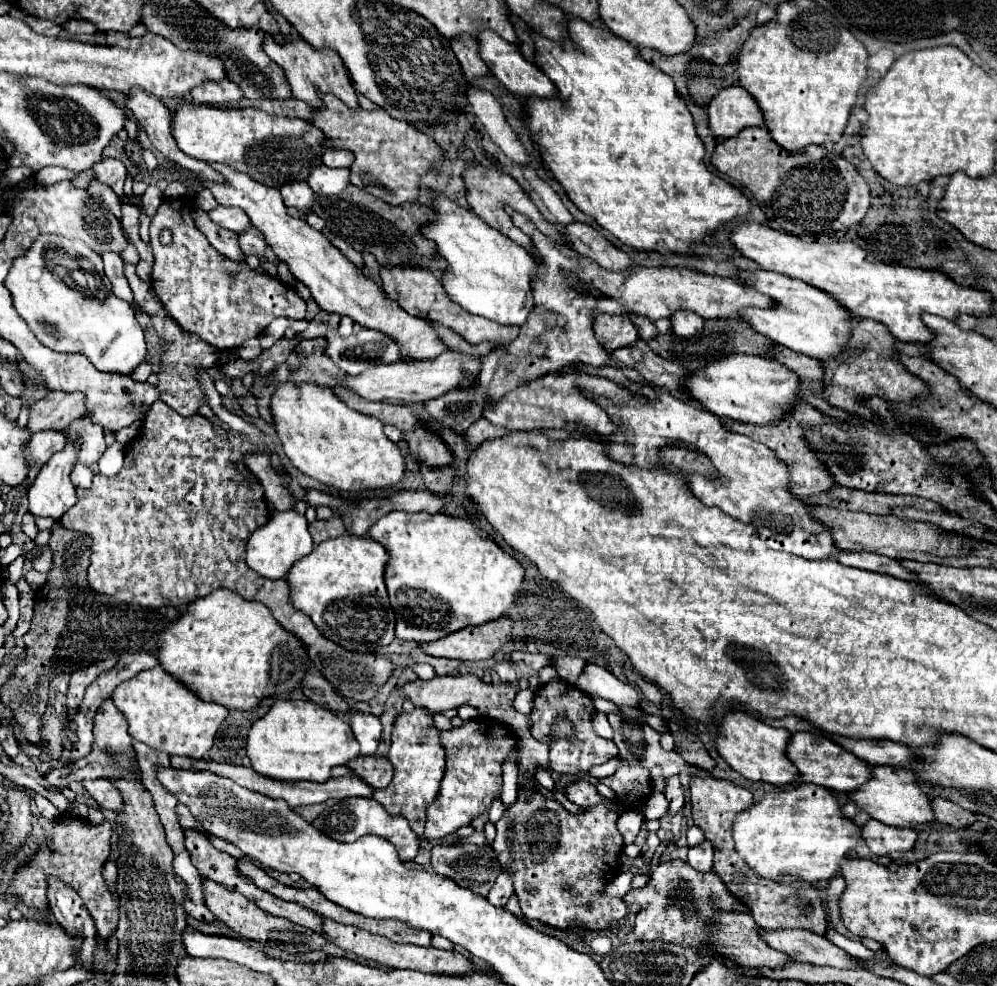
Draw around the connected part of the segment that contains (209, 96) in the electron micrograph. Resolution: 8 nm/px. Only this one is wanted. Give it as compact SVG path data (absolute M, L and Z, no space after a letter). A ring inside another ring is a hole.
M207 82L195 90L193 100L209 106L235 106L243 98L243 90L235 82Z

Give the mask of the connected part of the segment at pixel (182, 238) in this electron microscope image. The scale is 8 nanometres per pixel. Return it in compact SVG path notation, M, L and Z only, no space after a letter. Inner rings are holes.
M189 198L163 200L157 208L149 236L155 256L151 286L159 296L167 314L179 322L179 326L191 334L197 334L207 344L225 350L237 348L243 340L259 336L273 318L305 318L305 300L277 278L271 278L265 270L251 270L247 262L235 262L219 254L195 226L193 220L195 204ZM169 228L173 242L163 246L159 232Z

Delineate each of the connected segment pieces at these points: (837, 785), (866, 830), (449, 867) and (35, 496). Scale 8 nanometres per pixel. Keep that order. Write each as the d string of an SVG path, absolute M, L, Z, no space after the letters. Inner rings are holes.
M795 732L791 736L791 742L787 746L787 754L791 760L795 760L795 766L803 774L801 782L813 782L819 786L827 786L835 792L853 792L867 784L867 780L873 778L873 766L865 760L857 758L849 750L845 750L841 744L833 742L827 736L811 734L811 732Z
M869 820L863 826L863 838L869 850L877 856L889 856L893 852L909 852L917 842L917 832L907 828L887 826L877 820Z
M475 844L435 846L431 850L431 864L437 874L457 880L459 886L467 886L469 890L481 896L485 896L491 890L501 870L491 846Z
M67 438L67 444L61 452L55 452L53 458L39 470L33 486L29 488L29 510L35 516L51 516L59 520L71 504L77 502L75 486L69 480L73 466L79 460L79 442Z

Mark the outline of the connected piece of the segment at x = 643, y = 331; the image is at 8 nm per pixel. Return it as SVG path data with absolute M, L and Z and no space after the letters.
M627 314L629 318L631 318L631 322L635 322L635 326L639 328L639 334L641 334L641 338L643 340L653 340L655 336L657 336L657 328L655 328L655 324L653 324L653 320L649 320L649 318L645 318L645 316L641 316L641 314Z

